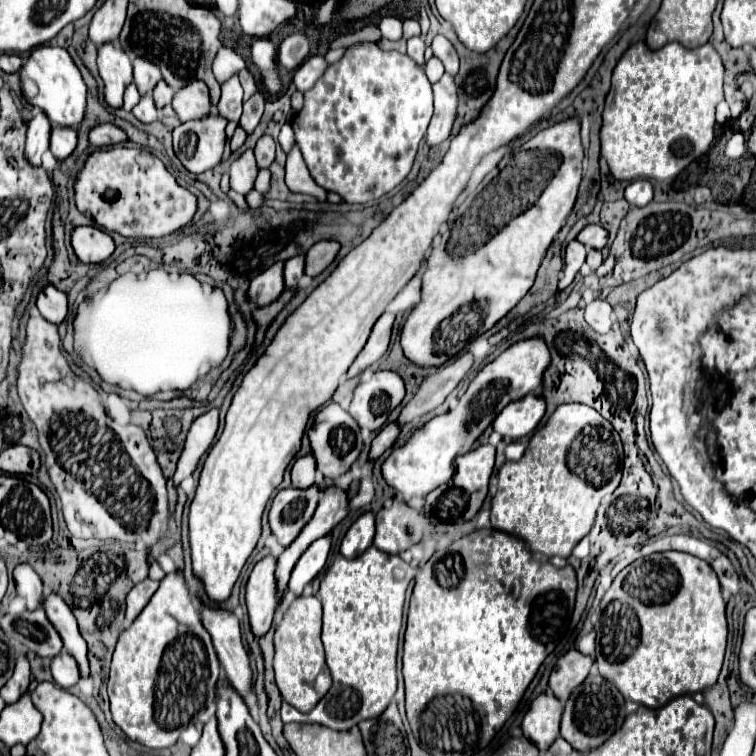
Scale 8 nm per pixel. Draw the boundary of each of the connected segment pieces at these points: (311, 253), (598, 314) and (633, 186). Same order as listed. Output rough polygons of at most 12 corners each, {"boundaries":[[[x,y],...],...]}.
{"boundaries":[[[318,241],[306,253],[306,275],[320,275],[338,255],[338,241]],[[594,299],[586,305],[586,323],[596,333],[612,327],[612,307]],[[636,179],[626,187],[624,199],[634,207],[652,201],[652,183]]]}

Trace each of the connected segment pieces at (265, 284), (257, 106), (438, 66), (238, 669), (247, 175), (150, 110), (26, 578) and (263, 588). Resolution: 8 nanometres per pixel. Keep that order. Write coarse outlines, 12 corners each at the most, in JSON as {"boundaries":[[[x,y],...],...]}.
{"boundaries":[[[284,263],[258,273],[248,289],[256,305],[268,305],[284,289]],[[264,91],[244,103],[240,125],[246,133],[254,131],[264,113]],[[432,57],[424,67],[432,83],[442,77],[442,61]],[[202,607],[224,677],[252,695],[252,669],[236,615]],[[252,149],[230,165],[230,187],[246,195],[258,167]],[[150,93],[140,97],[132,109],[142,123],[152,123],[158,117]],[[30,565],[14,569],[16,591],[26,609],[42,607],[44,587]],[[262,557],[246,585],[246,605],[262,637],[278,605],[276,557]]]}

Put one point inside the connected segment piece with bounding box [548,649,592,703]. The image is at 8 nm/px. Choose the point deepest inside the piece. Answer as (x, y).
(572, 668)

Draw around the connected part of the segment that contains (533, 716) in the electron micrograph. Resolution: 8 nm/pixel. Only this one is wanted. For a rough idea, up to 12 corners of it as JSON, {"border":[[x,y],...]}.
{"border":[[552,693],[530,703],[523,735],[542,753],[560,731],[564,705]]}

